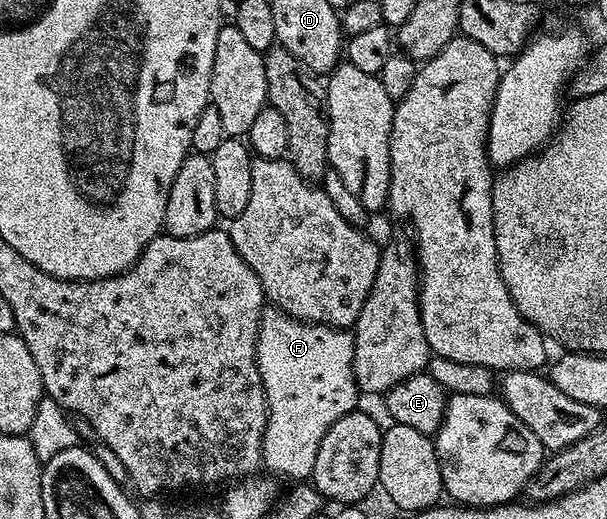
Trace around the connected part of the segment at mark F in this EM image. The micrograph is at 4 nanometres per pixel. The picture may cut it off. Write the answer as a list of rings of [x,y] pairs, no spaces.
[[[274,306],[264,311],[262,318],[259,319],[257,366],[267,399],[262,467],[268,473],[276,477],[288,476],[288,481],[291,482],[303,482],[310,477],[313,462],[317,462],[317,446],[321,446],[321,438],[329,434],[329,426],[333,426],[337,418],[356,411],[360,391],[355,385],[353,374],[354,353],[355,337],[350,331],[295,320]]]

